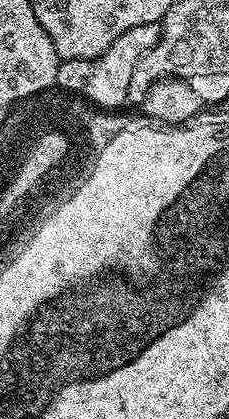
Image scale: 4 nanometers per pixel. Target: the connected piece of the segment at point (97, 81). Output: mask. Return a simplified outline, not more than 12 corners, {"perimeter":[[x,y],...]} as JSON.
{"perimeter":[[161,22],[128,28],[88,60],[59,61],[57,89],[93,107],[127,105]]}

